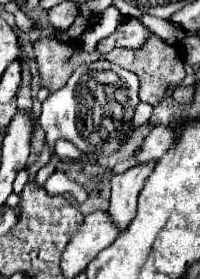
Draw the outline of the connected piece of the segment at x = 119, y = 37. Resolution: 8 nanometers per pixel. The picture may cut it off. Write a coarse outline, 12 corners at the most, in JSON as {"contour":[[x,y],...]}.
{"contour":[[125,19],[113,35],[99,41],[97,49],[139,47],[151,31],[139,21]]}

